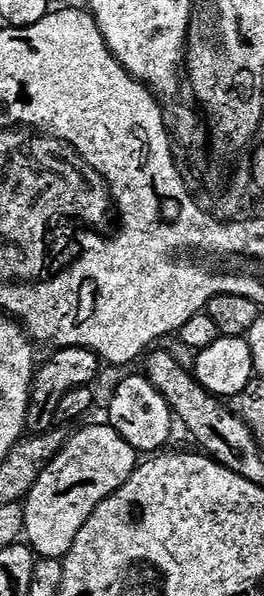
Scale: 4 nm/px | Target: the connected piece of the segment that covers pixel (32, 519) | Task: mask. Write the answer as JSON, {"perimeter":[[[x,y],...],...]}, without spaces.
{"perimeter":[[[110,425],[102,426],[76,430],[25,496],[23,529],[26,542],[36,556],[62,559],[67,555],[93,509],[121,489],[134,473],[137,452]]]}

